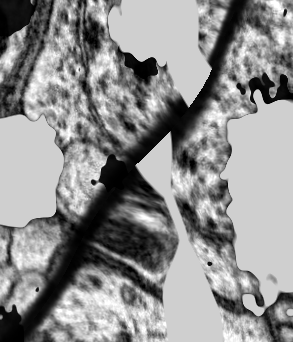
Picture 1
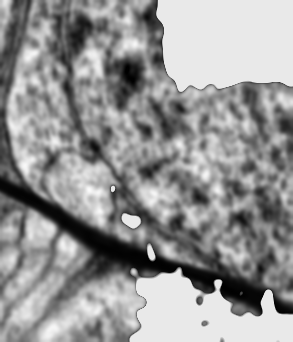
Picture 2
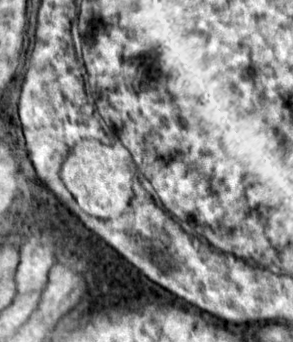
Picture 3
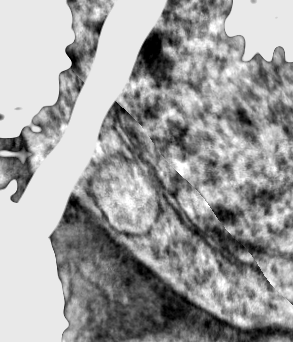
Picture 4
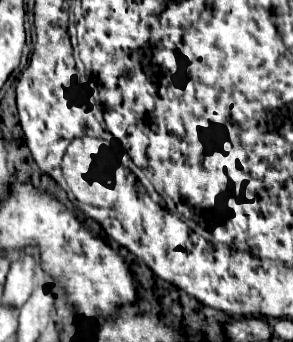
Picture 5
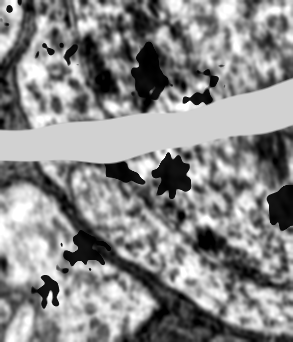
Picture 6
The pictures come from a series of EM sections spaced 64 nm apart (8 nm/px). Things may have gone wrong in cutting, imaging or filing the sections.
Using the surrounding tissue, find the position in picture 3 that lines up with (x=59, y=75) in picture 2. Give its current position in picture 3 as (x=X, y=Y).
(x=72, y=69)

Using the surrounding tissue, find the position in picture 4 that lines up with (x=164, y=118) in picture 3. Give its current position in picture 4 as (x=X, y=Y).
(x=160, y=100)

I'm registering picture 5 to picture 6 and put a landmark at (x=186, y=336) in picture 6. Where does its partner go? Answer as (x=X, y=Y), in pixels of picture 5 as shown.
(x=184, y=326)

